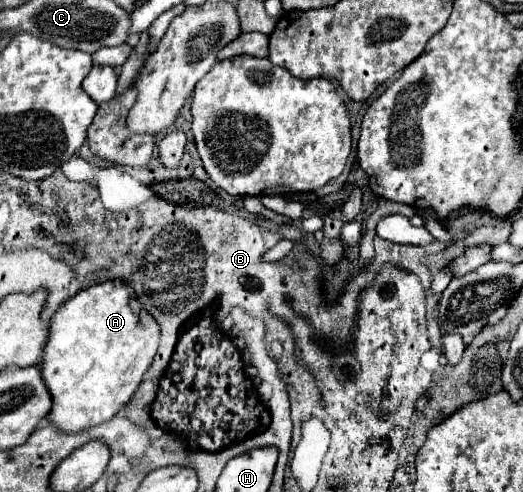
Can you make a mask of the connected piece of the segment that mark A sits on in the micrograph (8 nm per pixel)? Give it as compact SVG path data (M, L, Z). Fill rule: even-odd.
M105 281L67 299L51 317L49 337L43 347L43 357L37 365L45 387L51 393L53 405L47 419L53 429L61 433L81 433L85 429L93 429L115 417L137 391L157 353L159 325L143 307L135 305L133 297L135 291L123 281Z

